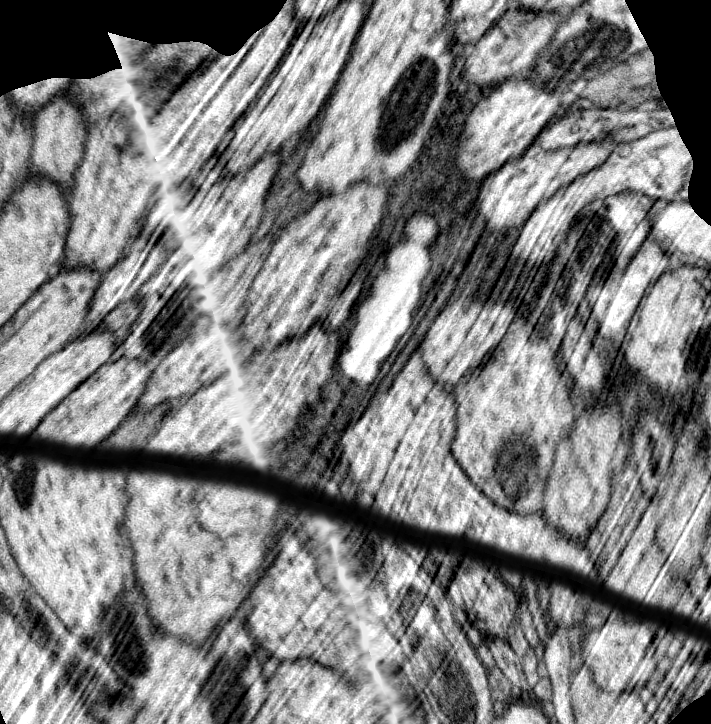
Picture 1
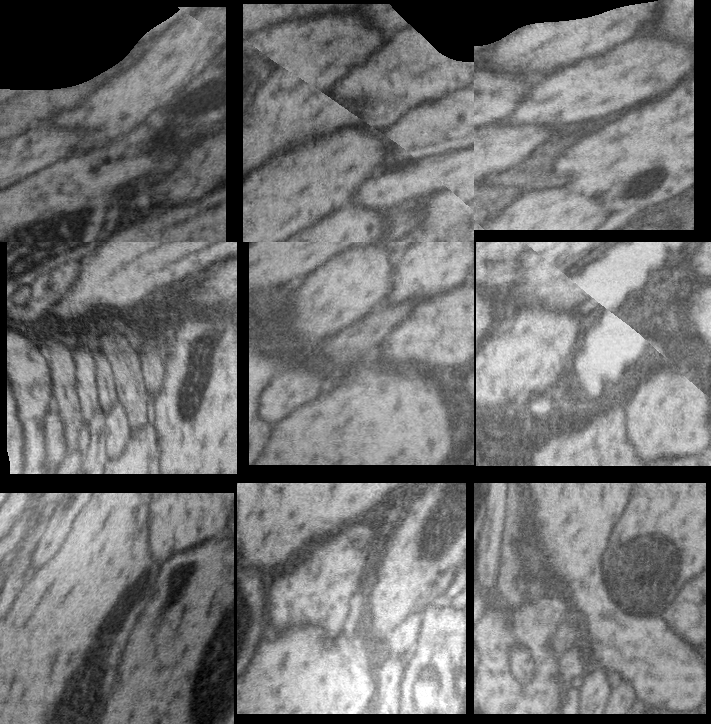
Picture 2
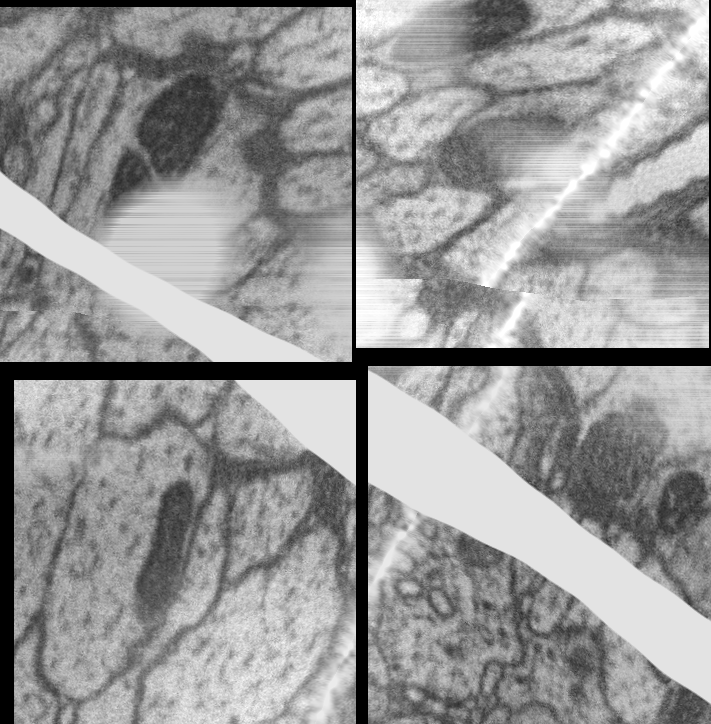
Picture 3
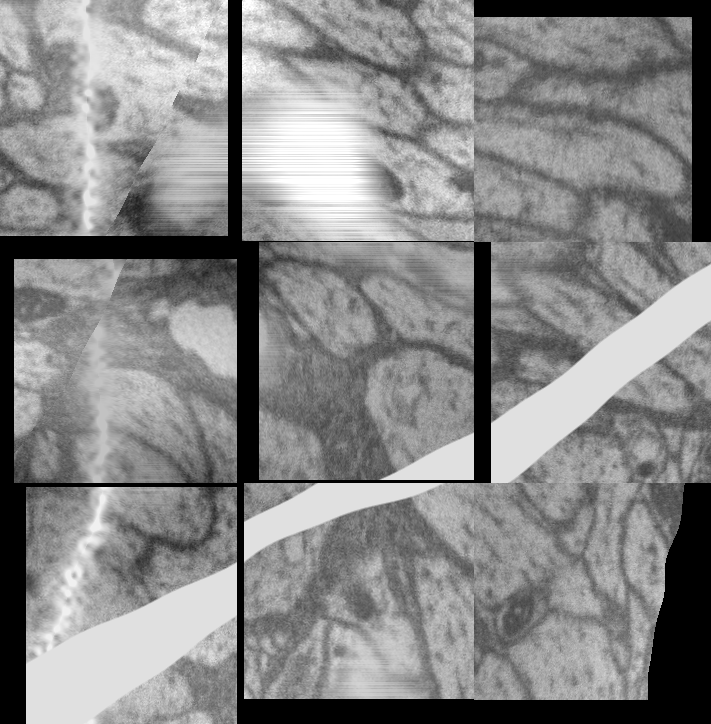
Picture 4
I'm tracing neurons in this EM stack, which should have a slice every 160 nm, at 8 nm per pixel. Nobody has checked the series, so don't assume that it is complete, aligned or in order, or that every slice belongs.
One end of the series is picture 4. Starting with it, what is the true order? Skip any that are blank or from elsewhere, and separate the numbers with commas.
4, 1, 2, 3

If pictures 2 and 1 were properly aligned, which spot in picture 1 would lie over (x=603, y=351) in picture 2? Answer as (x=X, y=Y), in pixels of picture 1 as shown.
(x=389, y=294)

